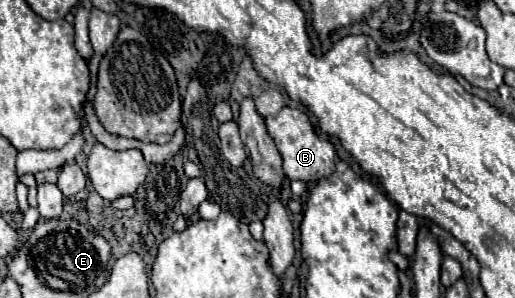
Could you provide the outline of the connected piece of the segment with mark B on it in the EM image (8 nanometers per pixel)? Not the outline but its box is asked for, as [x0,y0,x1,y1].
[266,106,336,182]

